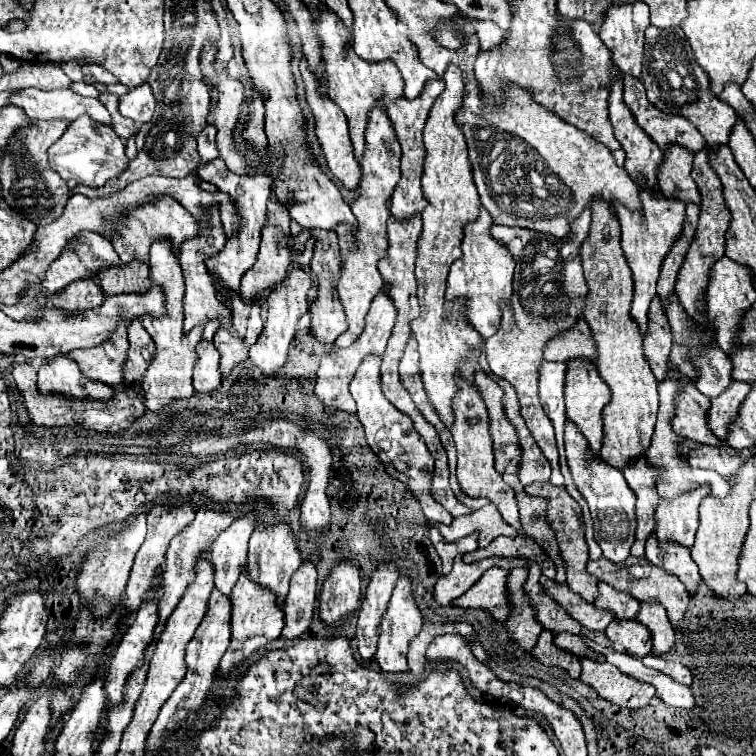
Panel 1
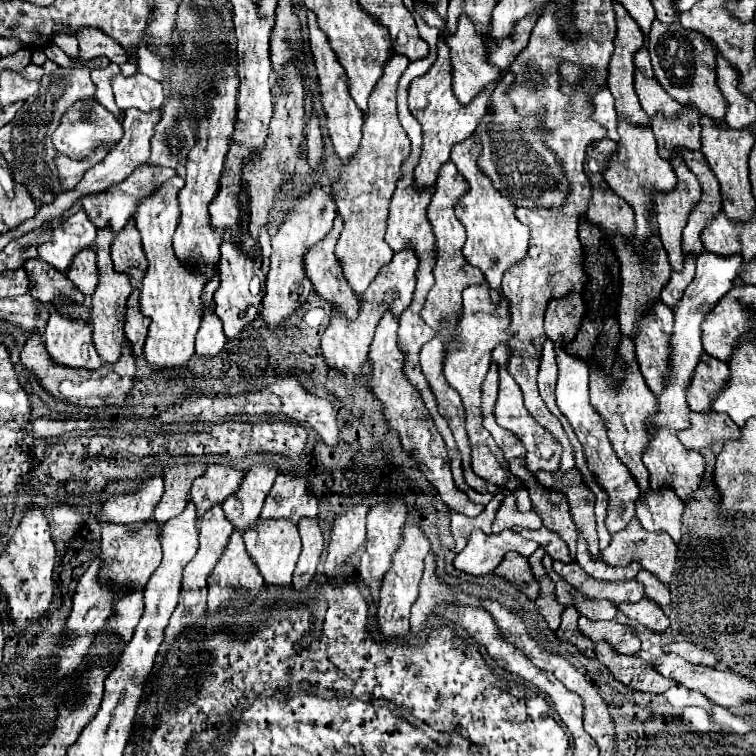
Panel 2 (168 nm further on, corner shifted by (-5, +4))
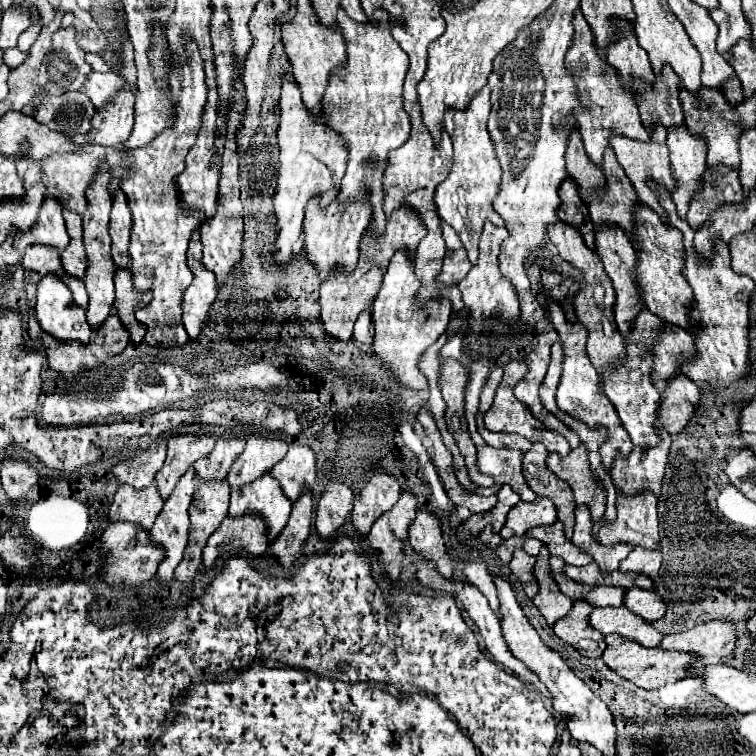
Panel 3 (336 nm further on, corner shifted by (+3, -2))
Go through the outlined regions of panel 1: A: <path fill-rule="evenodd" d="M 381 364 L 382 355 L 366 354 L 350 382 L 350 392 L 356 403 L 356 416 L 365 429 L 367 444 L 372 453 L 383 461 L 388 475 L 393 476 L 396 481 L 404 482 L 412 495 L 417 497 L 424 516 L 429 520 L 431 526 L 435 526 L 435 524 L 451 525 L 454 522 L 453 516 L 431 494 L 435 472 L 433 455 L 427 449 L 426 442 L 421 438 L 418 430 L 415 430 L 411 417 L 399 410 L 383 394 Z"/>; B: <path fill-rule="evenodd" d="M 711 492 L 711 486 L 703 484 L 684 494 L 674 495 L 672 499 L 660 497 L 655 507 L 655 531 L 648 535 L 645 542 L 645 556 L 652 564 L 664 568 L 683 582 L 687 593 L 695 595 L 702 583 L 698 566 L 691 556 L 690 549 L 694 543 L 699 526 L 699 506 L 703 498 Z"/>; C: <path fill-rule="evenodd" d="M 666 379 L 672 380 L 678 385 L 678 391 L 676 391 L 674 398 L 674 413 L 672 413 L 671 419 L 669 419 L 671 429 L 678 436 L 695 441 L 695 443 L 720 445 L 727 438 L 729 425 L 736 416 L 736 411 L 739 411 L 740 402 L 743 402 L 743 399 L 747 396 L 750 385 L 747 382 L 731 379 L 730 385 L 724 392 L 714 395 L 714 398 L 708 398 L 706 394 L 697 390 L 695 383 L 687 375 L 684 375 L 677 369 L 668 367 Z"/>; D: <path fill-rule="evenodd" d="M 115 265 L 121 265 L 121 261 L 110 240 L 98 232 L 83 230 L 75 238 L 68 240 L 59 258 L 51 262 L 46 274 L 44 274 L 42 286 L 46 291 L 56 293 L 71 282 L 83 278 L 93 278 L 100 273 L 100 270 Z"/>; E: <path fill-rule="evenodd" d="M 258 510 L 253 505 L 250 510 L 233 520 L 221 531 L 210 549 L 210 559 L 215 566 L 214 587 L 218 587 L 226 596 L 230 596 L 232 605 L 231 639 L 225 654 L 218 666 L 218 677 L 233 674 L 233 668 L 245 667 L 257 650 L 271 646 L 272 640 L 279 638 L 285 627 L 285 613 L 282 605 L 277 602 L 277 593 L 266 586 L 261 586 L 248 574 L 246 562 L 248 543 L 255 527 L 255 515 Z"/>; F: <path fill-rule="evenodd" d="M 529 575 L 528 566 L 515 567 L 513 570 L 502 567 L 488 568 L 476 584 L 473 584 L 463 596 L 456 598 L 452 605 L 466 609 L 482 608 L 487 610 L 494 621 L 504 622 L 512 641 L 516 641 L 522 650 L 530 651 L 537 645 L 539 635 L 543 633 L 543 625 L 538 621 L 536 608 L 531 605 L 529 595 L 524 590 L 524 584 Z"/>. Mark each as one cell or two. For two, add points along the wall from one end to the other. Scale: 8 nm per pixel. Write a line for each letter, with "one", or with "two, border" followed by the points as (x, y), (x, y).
A: one
B: two, border (654, 533), (661, 541), (676, 541), (690, 548)
C: two, border (710, 398), (710, 403), (705, 413), (706, 425), (722, 441)
D: one
E: two, border (245, 565), (240, 568), (230, 595)
F: two, border (510, 570), (506, 577), (506, 587), (511, 608), (506, 619), (503, 621)

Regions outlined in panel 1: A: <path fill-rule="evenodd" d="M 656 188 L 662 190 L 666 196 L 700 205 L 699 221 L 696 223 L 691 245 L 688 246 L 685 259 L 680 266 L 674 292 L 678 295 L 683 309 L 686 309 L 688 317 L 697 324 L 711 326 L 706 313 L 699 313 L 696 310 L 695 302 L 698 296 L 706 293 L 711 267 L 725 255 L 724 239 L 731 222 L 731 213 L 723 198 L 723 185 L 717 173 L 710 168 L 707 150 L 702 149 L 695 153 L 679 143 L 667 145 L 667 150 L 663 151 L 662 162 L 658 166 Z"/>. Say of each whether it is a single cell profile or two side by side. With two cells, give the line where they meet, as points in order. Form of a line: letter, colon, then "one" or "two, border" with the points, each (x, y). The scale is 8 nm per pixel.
A: two, border (695, 153), (690, 169), (690, 177), (696, 183), (700, 194), (700, 204)

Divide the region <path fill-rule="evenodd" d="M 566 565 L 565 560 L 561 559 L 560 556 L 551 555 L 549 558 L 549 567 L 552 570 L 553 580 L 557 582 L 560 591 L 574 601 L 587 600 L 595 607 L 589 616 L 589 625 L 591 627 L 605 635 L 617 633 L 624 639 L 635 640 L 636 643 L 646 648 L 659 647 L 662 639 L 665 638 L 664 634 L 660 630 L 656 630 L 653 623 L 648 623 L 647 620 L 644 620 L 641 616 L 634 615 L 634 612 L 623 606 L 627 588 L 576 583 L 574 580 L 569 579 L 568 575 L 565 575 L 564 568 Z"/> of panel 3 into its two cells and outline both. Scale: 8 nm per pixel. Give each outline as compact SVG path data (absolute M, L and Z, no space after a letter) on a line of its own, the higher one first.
M551 555L549 567L551 567L553 580L557 582L560 591L572 600L587 600L593 607L623 606L627 588L613 586L592 586L576 583L565 575L565 560L560 556Z
M624 606L595 608L589 616L589 625L602 634L617 633L624 639L635 640L646 648L657 648L665 638L660 630L654 628L641 616L634 615Z

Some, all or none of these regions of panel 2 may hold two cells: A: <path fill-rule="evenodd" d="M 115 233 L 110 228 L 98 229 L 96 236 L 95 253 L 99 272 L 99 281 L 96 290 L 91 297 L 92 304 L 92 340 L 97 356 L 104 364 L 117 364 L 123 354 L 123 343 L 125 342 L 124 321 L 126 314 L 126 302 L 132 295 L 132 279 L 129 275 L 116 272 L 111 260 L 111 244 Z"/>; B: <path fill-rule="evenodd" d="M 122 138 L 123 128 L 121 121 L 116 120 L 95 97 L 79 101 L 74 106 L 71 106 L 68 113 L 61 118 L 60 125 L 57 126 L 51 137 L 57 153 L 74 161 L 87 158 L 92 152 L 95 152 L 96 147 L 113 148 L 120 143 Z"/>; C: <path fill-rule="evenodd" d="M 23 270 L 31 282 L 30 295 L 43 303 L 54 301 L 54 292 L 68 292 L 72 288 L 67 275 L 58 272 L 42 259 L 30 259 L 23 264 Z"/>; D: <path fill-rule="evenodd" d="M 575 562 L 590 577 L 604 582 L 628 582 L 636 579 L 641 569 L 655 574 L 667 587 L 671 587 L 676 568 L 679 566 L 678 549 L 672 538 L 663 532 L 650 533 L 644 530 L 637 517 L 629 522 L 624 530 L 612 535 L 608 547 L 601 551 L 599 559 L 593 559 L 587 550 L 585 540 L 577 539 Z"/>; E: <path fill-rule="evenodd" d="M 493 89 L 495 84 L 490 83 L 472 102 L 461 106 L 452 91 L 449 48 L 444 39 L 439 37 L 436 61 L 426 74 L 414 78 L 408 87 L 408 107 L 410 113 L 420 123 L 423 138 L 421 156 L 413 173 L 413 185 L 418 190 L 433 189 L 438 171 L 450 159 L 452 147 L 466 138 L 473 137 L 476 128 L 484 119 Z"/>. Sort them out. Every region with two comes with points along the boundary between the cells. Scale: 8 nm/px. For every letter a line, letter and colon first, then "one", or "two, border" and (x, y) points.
A: one
B: one
C: one
D: two, border (599, 558), (609, 565), (615, 566), (624, 566), (635, 561), (641, 568)
E: one

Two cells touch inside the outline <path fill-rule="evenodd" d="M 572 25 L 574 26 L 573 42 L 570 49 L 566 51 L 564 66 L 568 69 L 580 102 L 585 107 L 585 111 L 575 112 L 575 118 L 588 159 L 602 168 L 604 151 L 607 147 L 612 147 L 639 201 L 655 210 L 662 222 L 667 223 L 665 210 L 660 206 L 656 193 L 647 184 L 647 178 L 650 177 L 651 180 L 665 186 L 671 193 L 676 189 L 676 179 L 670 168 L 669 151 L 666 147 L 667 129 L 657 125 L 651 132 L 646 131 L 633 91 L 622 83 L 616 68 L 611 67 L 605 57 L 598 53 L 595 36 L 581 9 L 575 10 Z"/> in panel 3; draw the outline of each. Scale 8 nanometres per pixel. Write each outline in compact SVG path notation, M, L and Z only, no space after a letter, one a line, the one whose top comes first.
M581 9L575 10L572 25L574 26L573 42L570 49L566 51L564 66L568 69L580 102L585 107L585 111L575 112L585 152L593 164L602 168L603 154L609 147L612 135L619 134L629 136L629 139L648 141L650 132L646 131L641 120L633 91L622 83L616 68L611 67L605 57L598 53L595 36Z
M657 125L652 128L649 133L648 141L641 141L636 139L629 139L629 136L615 134L612 135L609 147L613 148L615 156L620 163L621 168L624 169L628 181L632 184L639 201L644 202L648 207L655 210L660 216L662 222L667 223L667 215L665 210L660 206L656 193L650 189L647 184L647 178L660 183L665 186L669 192L674 192L676 189L676 179L673 176L672 169L669 164L669 151L666 147L667 129Z

